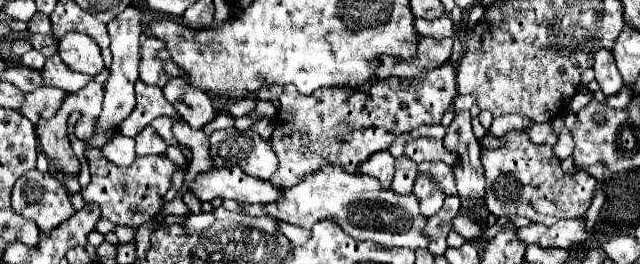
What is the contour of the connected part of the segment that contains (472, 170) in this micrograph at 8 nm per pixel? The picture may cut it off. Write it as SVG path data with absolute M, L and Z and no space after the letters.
M469 110L455 112L455 118L447 128L447 136L443 144L447 150L459 156L459 164L453 166L453 176L455 176L463 206L471 208L475 204L483 204L485 176L481 166L481 146L471 130Z

